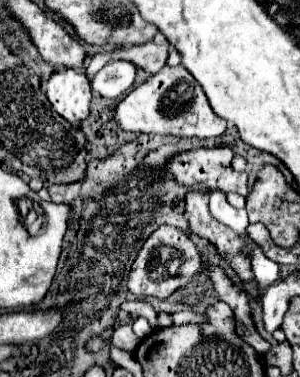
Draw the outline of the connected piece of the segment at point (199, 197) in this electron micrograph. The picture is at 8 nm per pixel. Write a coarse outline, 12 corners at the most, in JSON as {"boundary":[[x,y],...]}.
{"boundary":[[188,190],[188,232],[214,244],[240,278],[252,282],[250,248],[212,218],[208,190]]}

